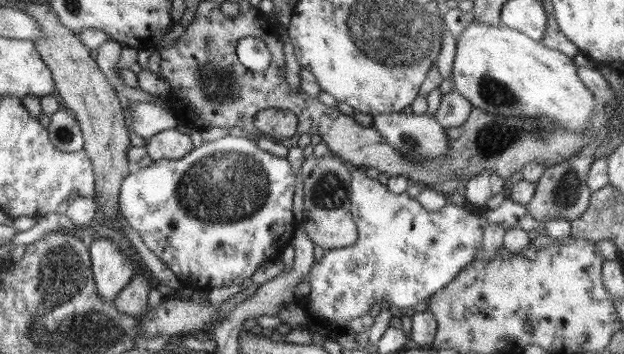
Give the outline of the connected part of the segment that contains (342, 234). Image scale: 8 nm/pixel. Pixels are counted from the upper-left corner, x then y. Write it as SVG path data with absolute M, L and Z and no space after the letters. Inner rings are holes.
M334 153L320 158L314 155L303 162L304 212L302 212L305 232L314 244L324 250L342 249L353 246L358 241L358 228L353 220L351 208L351 167Z

